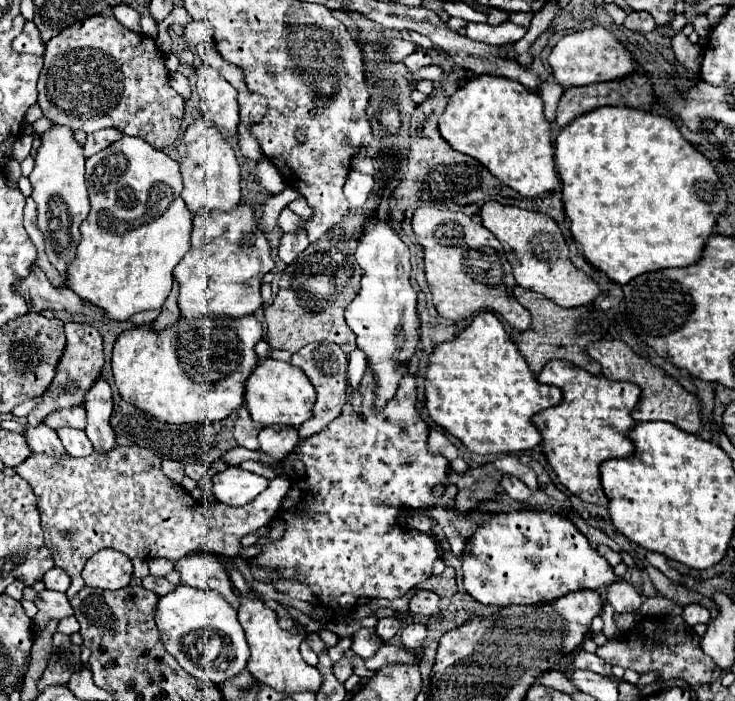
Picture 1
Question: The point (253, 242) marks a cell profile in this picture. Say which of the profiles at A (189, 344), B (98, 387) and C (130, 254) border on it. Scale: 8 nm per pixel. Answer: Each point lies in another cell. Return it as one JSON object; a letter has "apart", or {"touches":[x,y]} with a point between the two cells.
{"A":{"touches":[216,318]},"B":"apart","C":{"touches":[187,249]}}

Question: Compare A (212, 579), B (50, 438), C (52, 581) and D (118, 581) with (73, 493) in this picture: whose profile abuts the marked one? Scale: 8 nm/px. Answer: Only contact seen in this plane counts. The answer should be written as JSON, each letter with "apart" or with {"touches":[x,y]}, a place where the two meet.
{"A":{"touches":[196,553]},"B":{"touches":[48,454]},"C":{"touches":[67,574]},"D":{"touches":[98,551]}}

